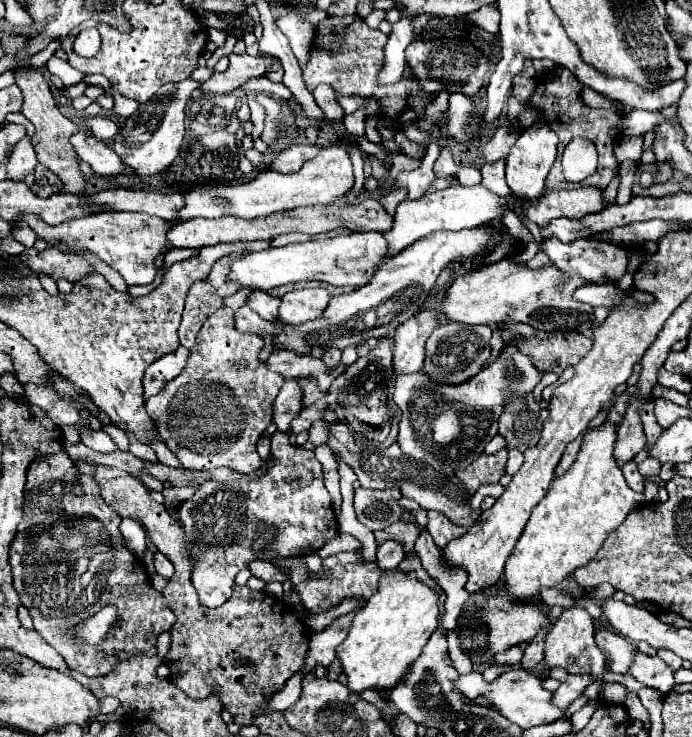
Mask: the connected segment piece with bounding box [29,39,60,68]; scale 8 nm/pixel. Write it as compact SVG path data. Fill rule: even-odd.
M54 39L49 43L49 45L44 50L32 56L29 60L29 64L35 68L41 68L59 48L60 48L59 39Z

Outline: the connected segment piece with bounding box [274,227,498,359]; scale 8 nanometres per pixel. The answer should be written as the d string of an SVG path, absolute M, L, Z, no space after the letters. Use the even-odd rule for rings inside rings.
M490 227L458 233L430 233L430 237L416 241L410 245L410 249L404 249L386 261L368 285L358 287L352 293L334 295L318 321L306 321L306 325L284 325L282 331L274 335L274 351L290 349L292 353L310 353L312 357L322 359L324 351L330 347L344 349L372 337L380 339L392 335L398 325L426 307L430 289L434 287L444 265L448 265L452 259L478 253L496 233L498 231Z

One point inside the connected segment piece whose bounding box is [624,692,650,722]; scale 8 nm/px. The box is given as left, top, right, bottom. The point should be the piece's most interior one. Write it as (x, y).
(636, 710)

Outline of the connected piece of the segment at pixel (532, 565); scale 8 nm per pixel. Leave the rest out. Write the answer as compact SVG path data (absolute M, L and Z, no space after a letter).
M604 423L584 437L578 459L570 471L552 481L548 495L534 507L532 517L518 539L514 553L510 553L504 569L504 583L514 595L514 603L534 601L542 587L554 587L570 577L578 567L586 565L602 547L608 533L612 533L624 517L646 503L642 493L626 485L622 471L614 461L616 427Z

